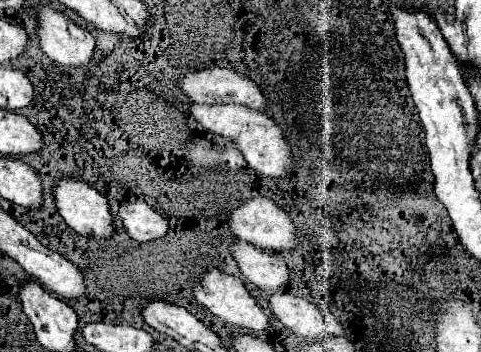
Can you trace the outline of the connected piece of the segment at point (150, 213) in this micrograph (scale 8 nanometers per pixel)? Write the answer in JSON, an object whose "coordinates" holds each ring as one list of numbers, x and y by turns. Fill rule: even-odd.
{"coordinates":[[145,201,123,205,119,209,119,217,123,219,127,233,139,243,159,239,169,229,169,221]]}

